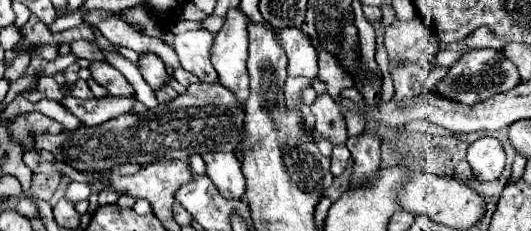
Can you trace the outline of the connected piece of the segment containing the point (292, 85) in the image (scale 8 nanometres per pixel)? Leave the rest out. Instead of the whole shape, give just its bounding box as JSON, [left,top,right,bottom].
[284,77,312,109]

